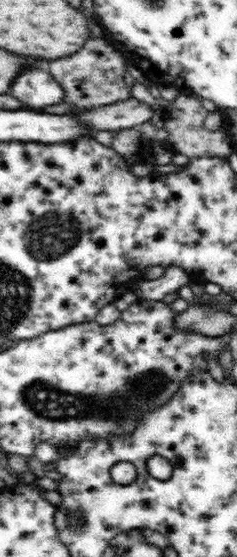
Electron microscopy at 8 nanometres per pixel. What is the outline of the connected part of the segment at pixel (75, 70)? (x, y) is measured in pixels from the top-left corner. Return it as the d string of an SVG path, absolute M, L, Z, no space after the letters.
M104 36L87 41L89 47L81 51L81 55L73 55L73 59L57 59L57 63L49 63L49 71L53 79L65 91L65 107L73 107L71 111L80 113L97 107L106 106L129 98L130 87L125 81L126 63L118 49L105 39Z

